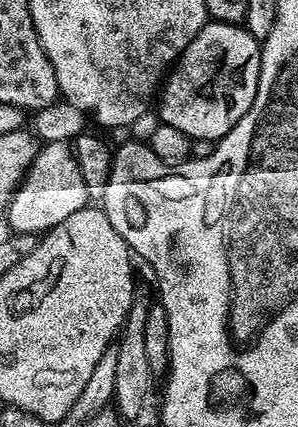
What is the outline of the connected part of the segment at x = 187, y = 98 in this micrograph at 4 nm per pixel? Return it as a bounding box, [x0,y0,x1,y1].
[158,23,261,141]

